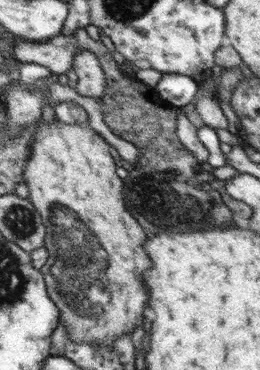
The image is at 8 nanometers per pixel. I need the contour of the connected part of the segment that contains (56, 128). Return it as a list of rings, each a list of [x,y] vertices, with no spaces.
[[[43,119],[38,121],[39,131],[35,133],[34,143],[31,144],[30,162],[26,167],[25,183],[29,189],[29,200],[38,210],[43,224],[45,225],[44,249],[48,251],[48,260],[41,268],[44,269],[44,276],[48,277],[48,288],[52,289],[52,300],[56,301],[56,305],[60,305],[60,313],[63,314],[64,327],[66,333],[72,342],[90,343],[90,345],[104,345],[107,351],[114,350],[114,343],[124,335],[132,334],[138,326],[144,324],[144,315],[142,311],[146,309],[148,303],[148,287],[144,285],[144,273],[148,269],[152,269],[152,261],[144,251],[144,243],[146,243],[146,233],[144,229],[136,223],[136,219],[127,210],[127,203],[124,201],[123,195],[123,179],[116,174],[116,163],[110,155],[110,144],[95,131],[93,125],[86,124],[67,124],[54,119],[52,123],[48,123]]]

